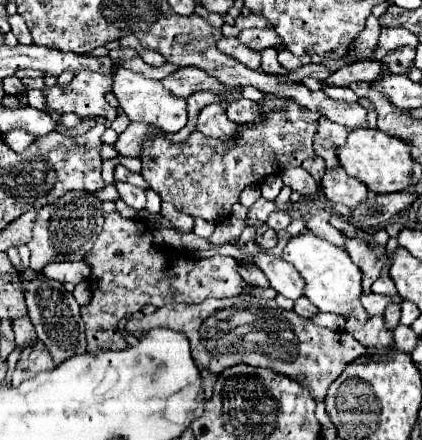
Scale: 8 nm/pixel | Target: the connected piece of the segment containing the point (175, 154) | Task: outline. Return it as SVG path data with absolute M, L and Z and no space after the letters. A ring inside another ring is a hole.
M267 95L261 105L261 113L267 121L253 127L241 127L241 135L235 145L227 145L193 131L183 143L173 143L163 135L147 135L141 143L141 175L151 183L151 189L159 193L163 201L169 201L191 217L201 217L209 223L219 223L231 215L231 207L239 201L239 193L269 177L277 175L285 167L303 167L313 179L321 179L325 173L325 161L313 151L313 135L317 133L317 113L299 107L293 99Z

